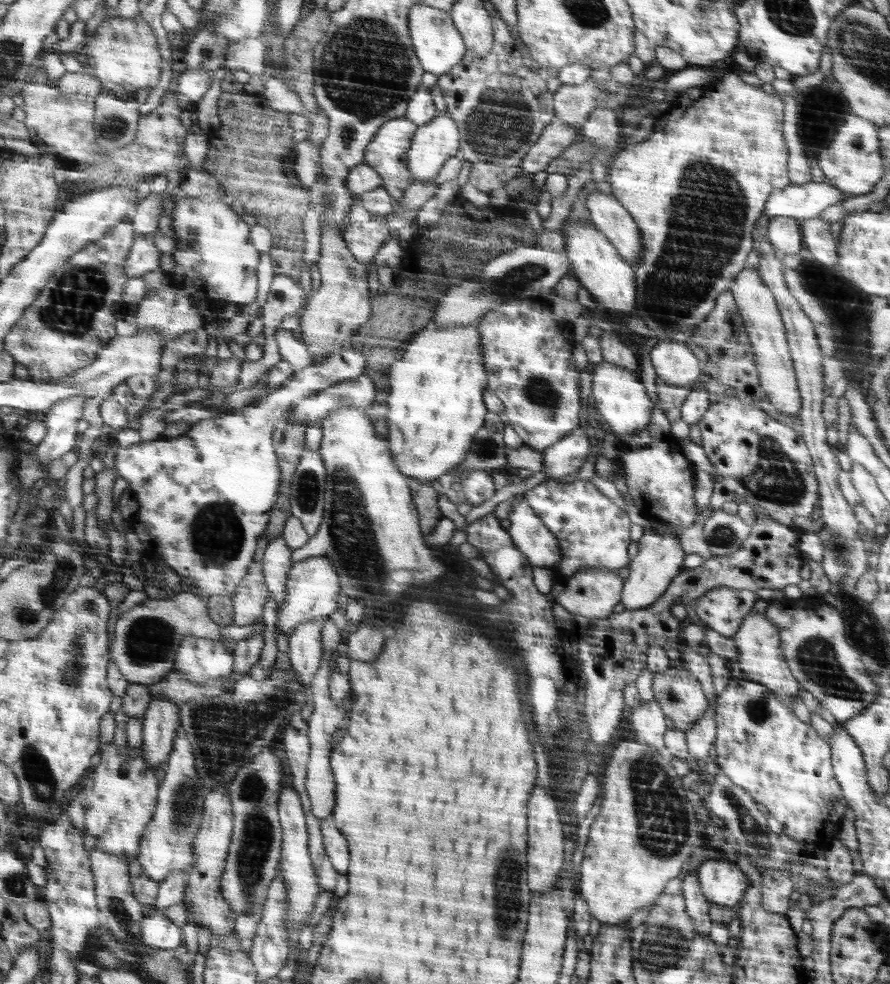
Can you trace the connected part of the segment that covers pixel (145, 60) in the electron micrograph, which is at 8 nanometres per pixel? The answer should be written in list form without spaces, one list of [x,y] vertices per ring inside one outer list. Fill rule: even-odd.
[[[142,14],[133,19],[109,16],[97,28],[94,42],[89,45],[87,66],[103,81],[106,90],[119,96],[138,93],[142,89],[150,89],[151,92],[160,84],[162,76],[160,42]]]

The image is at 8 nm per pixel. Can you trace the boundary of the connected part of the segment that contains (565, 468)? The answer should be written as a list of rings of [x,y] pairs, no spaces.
[[[584,425],[576,427],[558,443],[542,451],[542,471],[548,473],[547,478],[566,480],[576,476],[590,452],[590,440],[585,429]]]

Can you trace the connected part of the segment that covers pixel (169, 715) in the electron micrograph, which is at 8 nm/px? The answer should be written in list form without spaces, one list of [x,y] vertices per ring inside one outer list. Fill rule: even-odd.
[[[154,696],[145,716],[144,753],[150,767],[157,769],[168,763],[174,752],[174,742],[183,726],[182,707],[167,697]]]

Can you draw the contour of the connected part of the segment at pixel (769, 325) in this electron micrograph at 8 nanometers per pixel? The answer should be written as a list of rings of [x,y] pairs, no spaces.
[[[751,268],[740,272],[730,291],[734,294],[739,316],[743,318],[744,330],[752,344],[754,360],[759,368],[760,384],[763,385],[770,404],[786,416],[798,417],[802,407],[799,381],[790,345],[787,343],[786,326],[783,324],[775,294],[763,282],[760,272]]]

